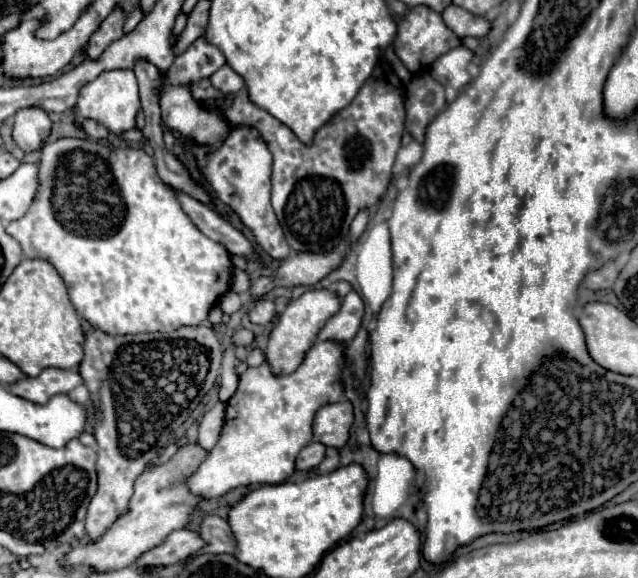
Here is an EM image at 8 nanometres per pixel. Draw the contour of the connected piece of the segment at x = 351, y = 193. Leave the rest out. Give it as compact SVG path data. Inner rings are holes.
M375 74L361 86L353 102L337 114L339 122L343 124L325 124L317 130L313 144L307 148L297 140L297 136L279 120L275 120L265 110L253 106L247 98L247 94L239 94L233 100L233 106L225 112L227 120L235 126L255 126L263 140L267 142L275 166L273 166L273 192L271 202L273 210L279 218L279 224L285 232L285 238L293 252L331 252L335 246L345 242L349 238L349 226L359 210L373 208L379 198L385 194L391 176L393 176L393 164L397 150L401 146L401 134L403 134L403 122L405 122L405 106L403 106L403 92L401 92L401 80L399 78L375 78ZM399 132L399 140L389 140L393 134Z

